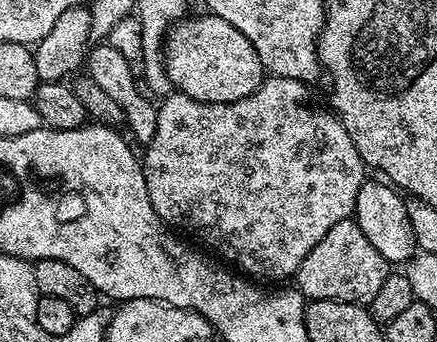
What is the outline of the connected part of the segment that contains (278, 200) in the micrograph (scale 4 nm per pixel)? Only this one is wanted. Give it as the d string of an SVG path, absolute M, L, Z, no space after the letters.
M268 76L253 94L233 102L199 102L179 92L172 92L172 95L169 93L163 99L165 102L161 101L158 106L158 132L154 132L154 140L142 154L146 192L161 222L169 228L193 234L198 241L205 242L214 253L221 254L225 263L233 262L228 264L253 279L291 279L302 260L306 260L306 252L310 252L310 248L314 248L314 244L318 244L318 240L322 240L322 236L326 236L326 232L330 232L330 228L334 228L338 220L346 220L355 215L358 188L362 188L366 180L366 167L358 148L354 148L354 140L350 140L350 132L346 132L346 128L331 109L319 110L316 106L307 106L304 101L308 98L308 90L309 87L298 80Z

